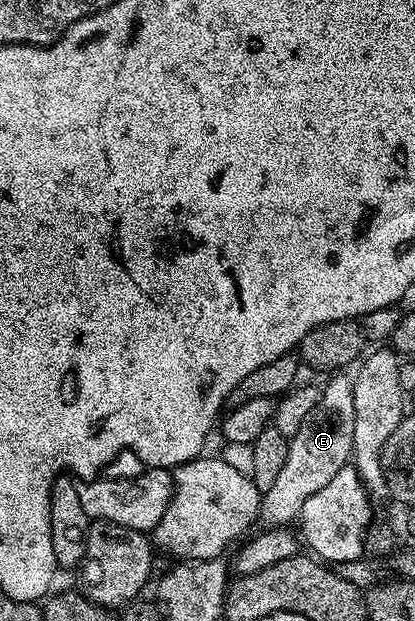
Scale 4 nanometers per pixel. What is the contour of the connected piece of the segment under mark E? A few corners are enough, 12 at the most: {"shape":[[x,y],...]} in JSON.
{"shape":[[335,372],[262,491],[283,528],[352,461],[354,384]]}

